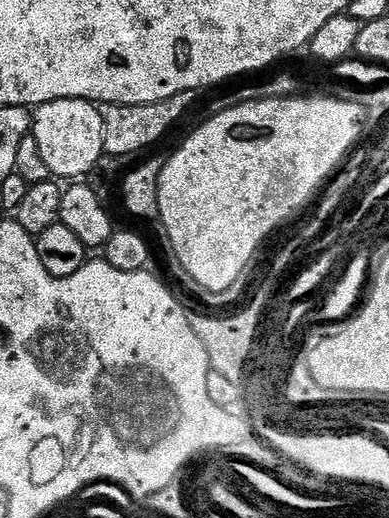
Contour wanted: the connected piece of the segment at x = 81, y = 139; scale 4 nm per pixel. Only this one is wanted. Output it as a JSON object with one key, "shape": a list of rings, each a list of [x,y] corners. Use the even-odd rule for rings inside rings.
{"shape":[[[59,99],[43,103],[35,108],[32,115],[30,134],[38,141],[38,150],[42,153],[42,161],[46,161],[49,172],[64,181],[76,181],[88,177],[105,158],[102,145],[102,117],[100,108],[95,103],[87,103],[84,99]]]}

